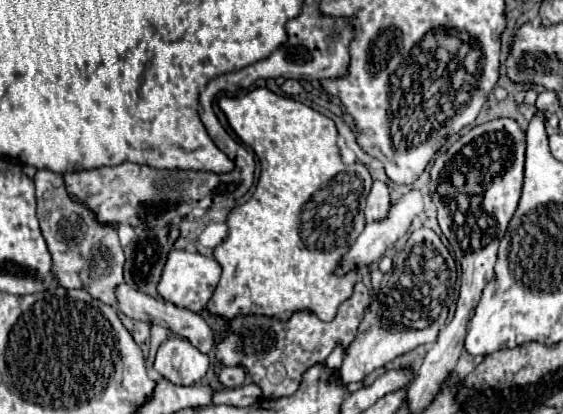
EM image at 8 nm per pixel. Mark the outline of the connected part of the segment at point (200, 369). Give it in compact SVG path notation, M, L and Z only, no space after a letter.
M171 337L161 343L155 357L155 369L161 377L175 385L195 385L205 377L209 369L209 357L195 349L187 339Z

